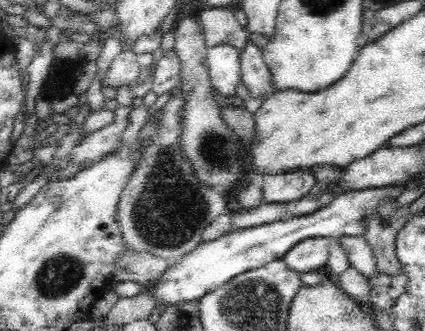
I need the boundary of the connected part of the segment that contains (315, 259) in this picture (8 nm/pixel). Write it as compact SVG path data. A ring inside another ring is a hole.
M309 238L289 250L282 260L293 271L315 271L326 264L333 242L332 238Z

